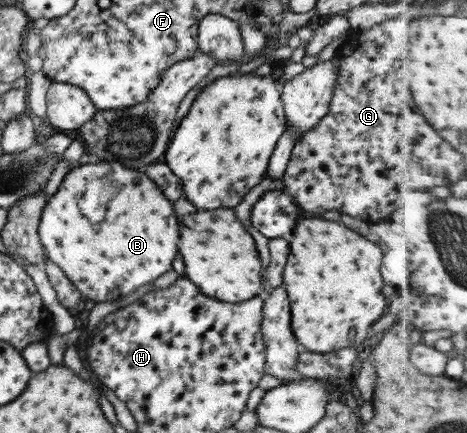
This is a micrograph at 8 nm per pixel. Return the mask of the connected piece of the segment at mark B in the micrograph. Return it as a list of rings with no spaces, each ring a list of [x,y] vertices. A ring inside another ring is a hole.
[[[98,162],[82,164],[67,172],[43,206],[37,235],[45,258],[58,265],[81,296],[97,303],[127,295],[170,270],[176,254],[178,220],[174,218],[172,204],[142,172],[128,170],[118,162]]]

